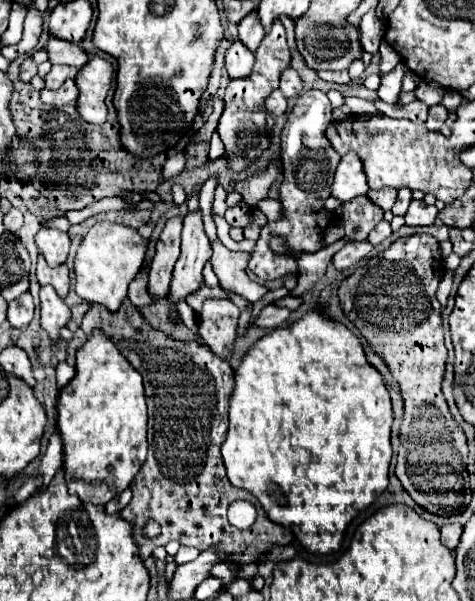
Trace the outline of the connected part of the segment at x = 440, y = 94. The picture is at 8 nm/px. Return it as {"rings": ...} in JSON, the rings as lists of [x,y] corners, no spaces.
{"rings":[[[425,82],[416,88],[415,95],[417,99],[423,101],[428,106],[433,106],[441,102],[446,92],[446,88],[442,88],[435,82]]]}

